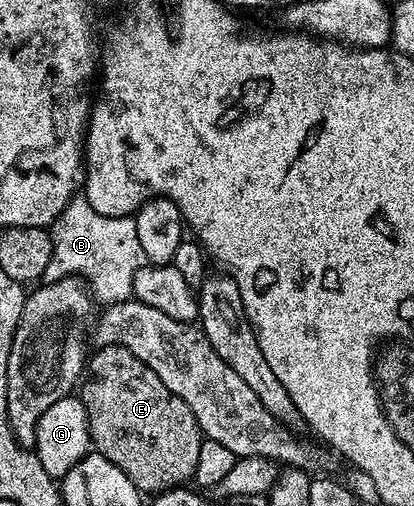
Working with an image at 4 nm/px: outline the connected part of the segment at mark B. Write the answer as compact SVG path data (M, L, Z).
M77 195L52 222L50 236L52 239L52 254L43 276L45 282L57 281L63 277L81 278L94 294L95 300L97 302L104 301L100 303L105 306L113 305L119 301L127 301L133 296L134 275L138 275L138 271L146 263L142 246L138 244L135 216L111 217L110 215L98 215L98 211L94 211L94 207L90 207L86 198Z

